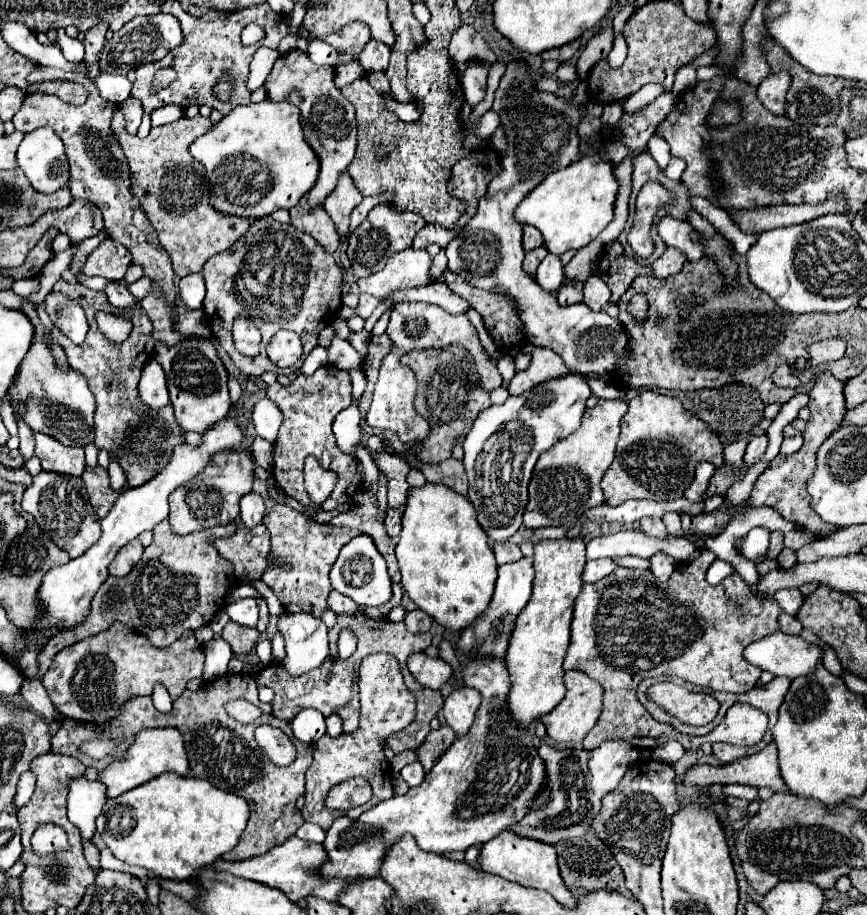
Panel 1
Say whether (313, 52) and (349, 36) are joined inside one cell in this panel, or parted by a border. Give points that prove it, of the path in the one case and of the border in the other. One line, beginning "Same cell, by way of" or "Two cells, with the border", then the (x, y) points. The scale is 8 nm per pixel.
Two cells, with the border (321, 38), (321, 40), (338, 49), (341, 53), (343, 64)

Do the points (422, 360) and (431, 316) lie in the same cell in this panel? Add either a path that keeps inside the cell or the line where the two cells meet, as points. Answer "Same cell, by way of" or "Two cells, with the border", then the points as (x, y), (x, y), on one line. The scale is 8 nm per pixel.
Two cells, with the border (405, 355), (413, 350), (440, 350), (453, 344), (463, 345), (474, 358), (478, 373), (480, 374), (479, 386), (489, 392)

